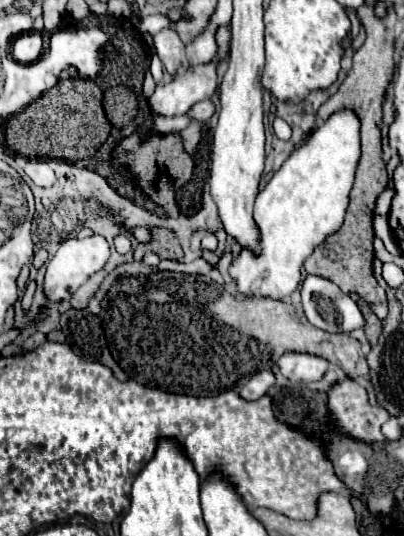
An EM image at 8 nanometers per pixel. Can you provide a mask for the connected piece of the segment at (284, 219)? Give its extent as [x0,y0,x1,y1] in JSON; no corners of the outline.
[229,111,361,299]

